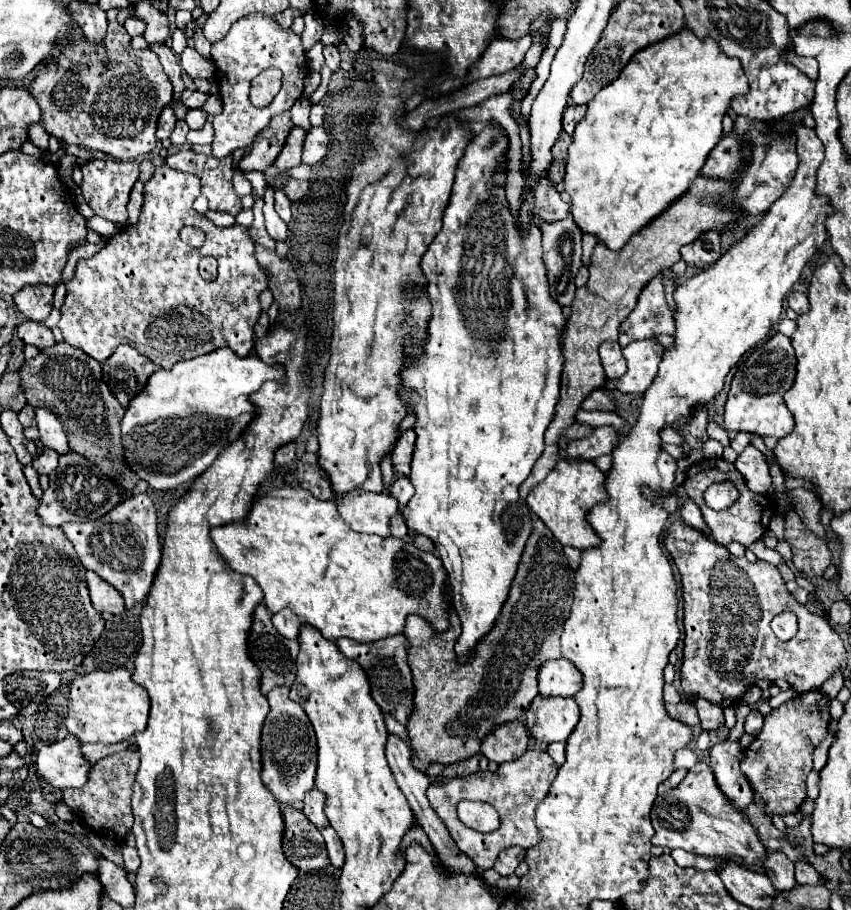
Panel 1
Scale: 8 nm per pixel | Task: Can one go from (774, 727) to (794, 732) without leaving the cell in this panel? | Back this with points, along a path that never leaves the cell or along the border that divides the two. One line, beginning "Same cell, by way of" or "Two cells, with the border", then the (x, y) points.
Same cell, by way of (784, 727)

